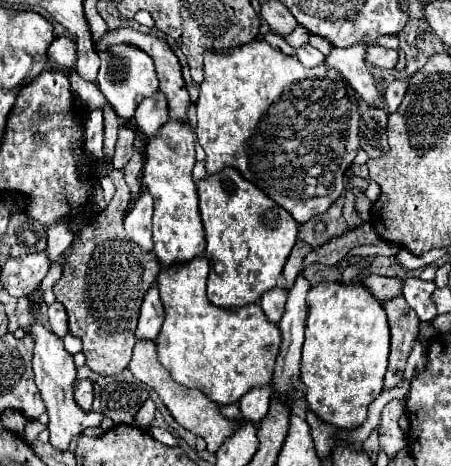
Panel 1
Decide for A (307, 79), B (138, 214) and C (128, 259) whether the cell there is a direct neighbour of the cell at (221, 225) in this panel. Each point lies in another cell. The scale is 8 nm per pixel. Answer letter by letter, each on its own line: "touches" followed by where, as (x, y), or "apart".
A: touches (258, 188)
B: apart
C: apart

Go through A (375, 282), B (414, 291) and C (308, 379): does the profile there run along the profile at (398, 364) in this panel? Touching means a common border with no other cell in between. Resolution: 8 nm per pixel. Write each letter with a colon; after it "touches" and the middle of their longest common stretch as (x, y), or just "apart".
A: touches (390, 297)
B: touches (411, 306)
C: touches (390, 343)

